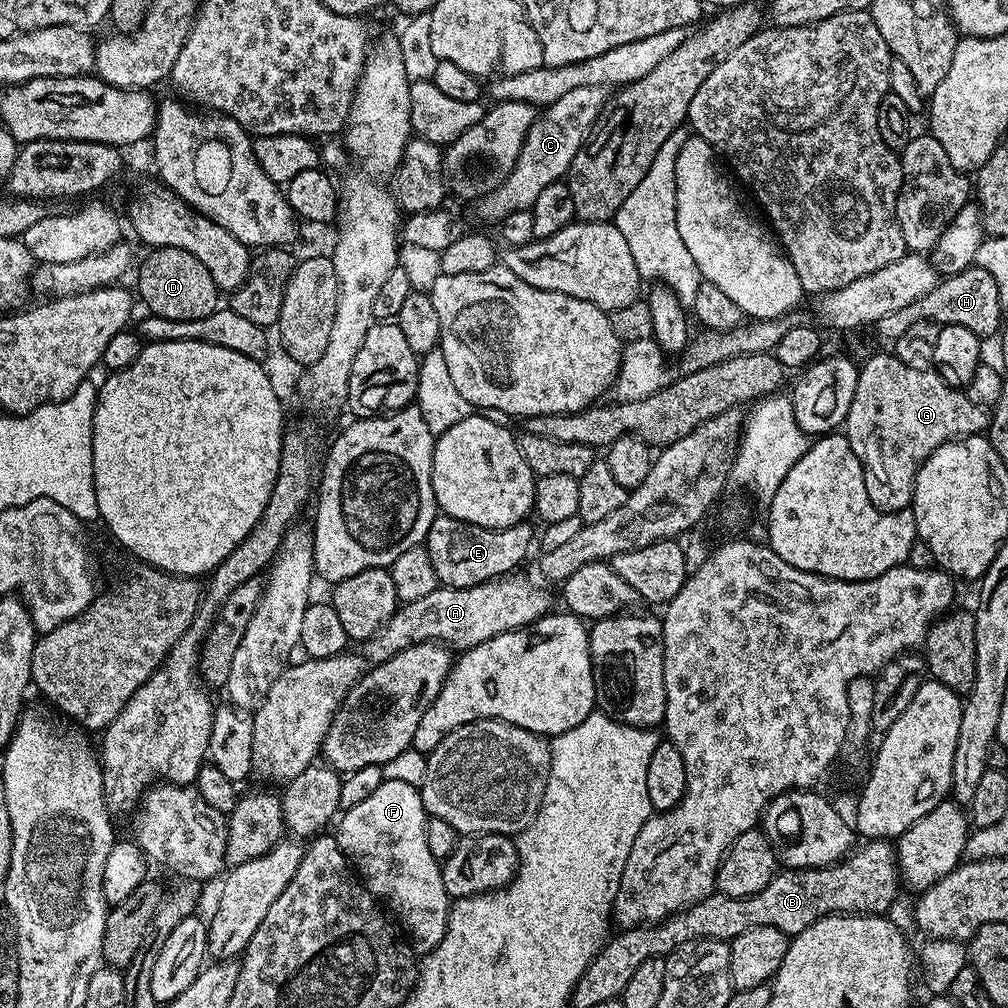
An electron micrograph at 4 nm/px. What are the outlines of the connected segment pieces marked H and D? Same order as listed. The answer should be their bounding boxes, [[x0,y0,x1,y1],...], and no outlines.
[[874,266,1002,342],[135,248,222,320]]

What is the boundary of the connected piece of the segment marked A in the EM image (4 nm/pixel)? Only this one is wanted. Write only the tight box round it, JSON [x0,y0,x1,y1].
[363,575,554,666]

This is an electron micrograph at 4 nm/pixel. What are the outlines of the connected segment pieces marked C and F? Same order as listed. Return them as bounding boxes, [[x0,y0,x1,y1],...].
[[474,85,608,224],[334,779,450,954]]

